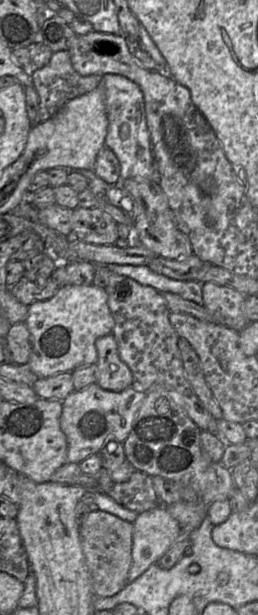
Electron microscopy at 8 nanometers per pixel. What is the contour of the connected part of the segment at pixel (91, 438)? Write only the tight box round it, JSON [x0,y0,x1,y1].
[60,383,146,463]

